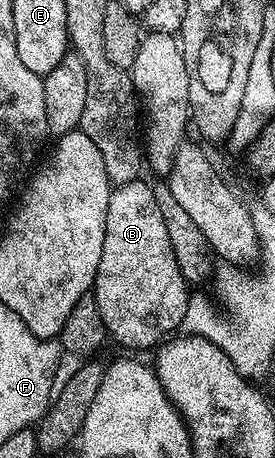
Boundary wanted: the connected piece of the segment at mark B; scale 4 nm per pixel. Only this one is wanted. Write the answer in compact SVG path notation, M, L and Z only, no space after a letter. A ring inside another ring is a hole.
M139 179L113 187L109 191L106 238L102 242L102 262L98 262L94 295L98 302L98 314L102 314L105 333L111 339L113 336L124 348L155 349L161 341L173 335L171 332L175 328L179 329L183 325L186 306L190 299L190 286L182 278L178 262L174 262L174 249L170 247L170 238L166 235L166 222L162 222L162 210L158 210L152 184L144 183L143 179Z

